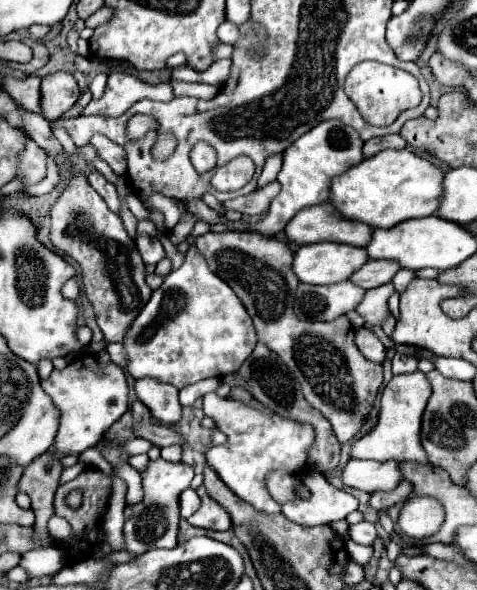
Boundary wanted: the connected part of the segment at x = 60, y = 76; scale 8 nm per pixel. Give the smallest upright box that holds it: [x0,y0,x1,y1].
[39,72,79,120]

